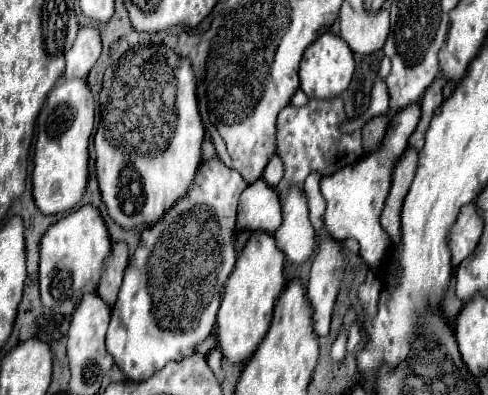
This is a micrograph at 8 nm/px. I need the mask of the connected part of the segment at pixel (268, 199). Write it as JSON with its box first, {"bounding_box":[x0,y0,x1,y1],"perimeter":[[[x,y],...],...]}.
{"bounding_box":[237,178,281,234],"perimeter":[[[261,178],[249,184],[239,198],[237,232],[265,230],[273,234],[281,224],[281,206],[275,188],[267,186]]]}

